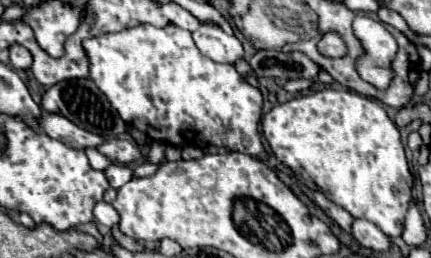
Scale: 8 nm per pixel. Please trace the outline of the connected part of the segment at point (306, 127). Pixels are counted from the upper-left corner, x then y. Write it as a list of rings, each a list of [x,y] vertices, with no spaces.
[[[326,86],[308,96],[298,96],[284,104],[276,104],[270,112],[264,114],[262,132],[264,140],[272,148],[272,154],[292,170],[294,178],[304,188],[322,192],[328,200],[348,210],[354,218],[374,222],[390,238],[402,234],[404,218],[412,200],[414,178],[408,170],[400,132],[390,120],[382,102],[366,98],[354,90]]]

